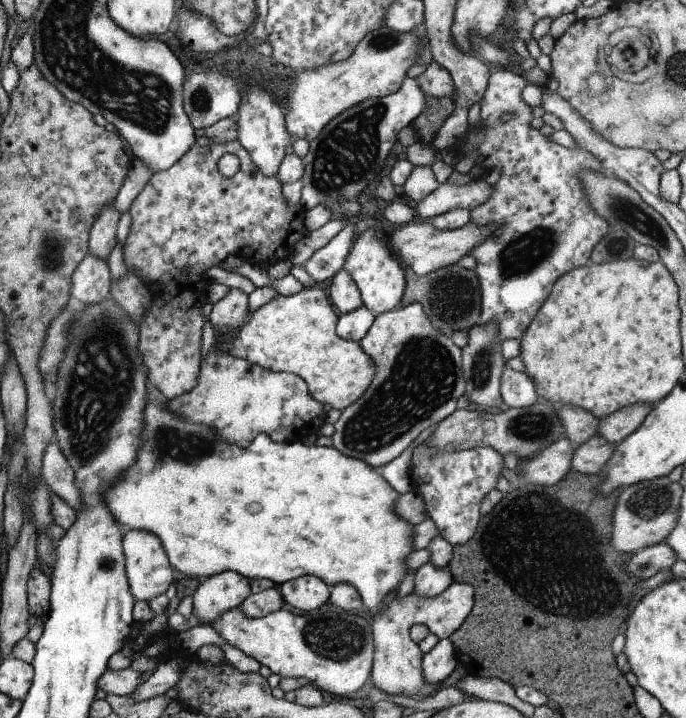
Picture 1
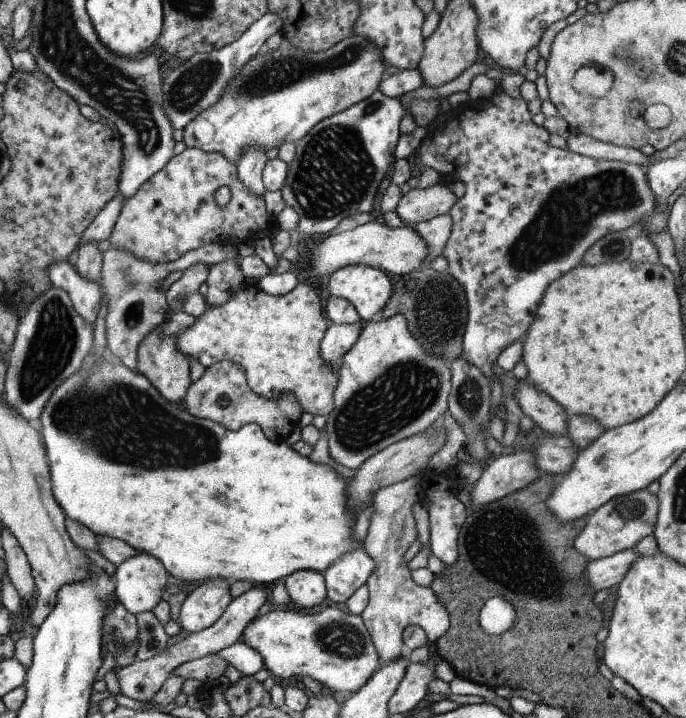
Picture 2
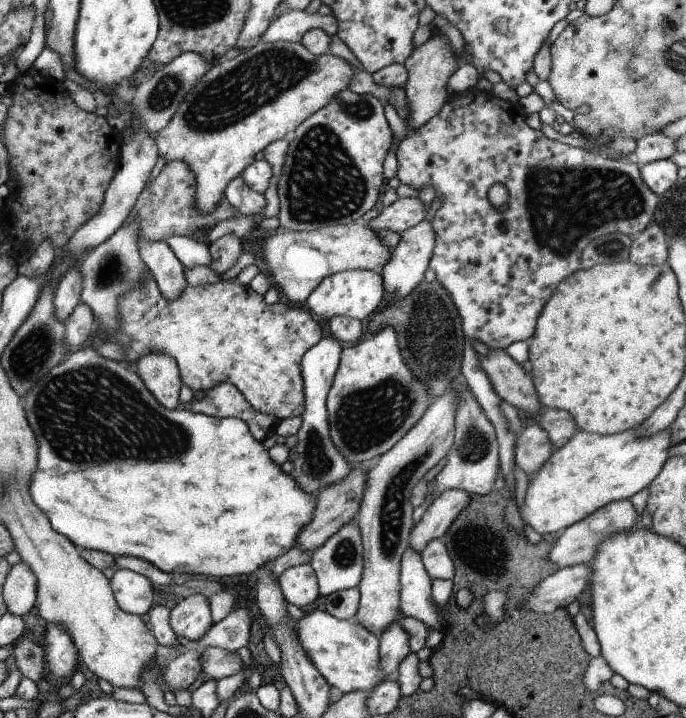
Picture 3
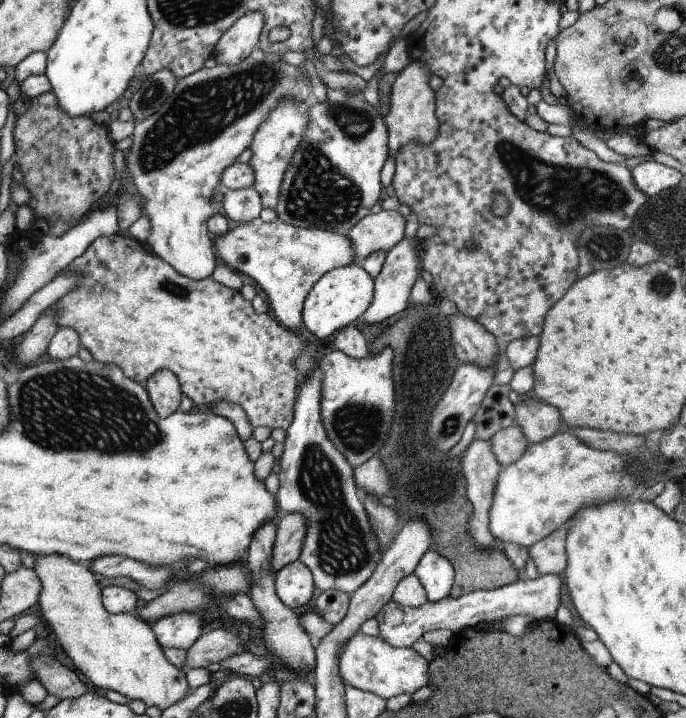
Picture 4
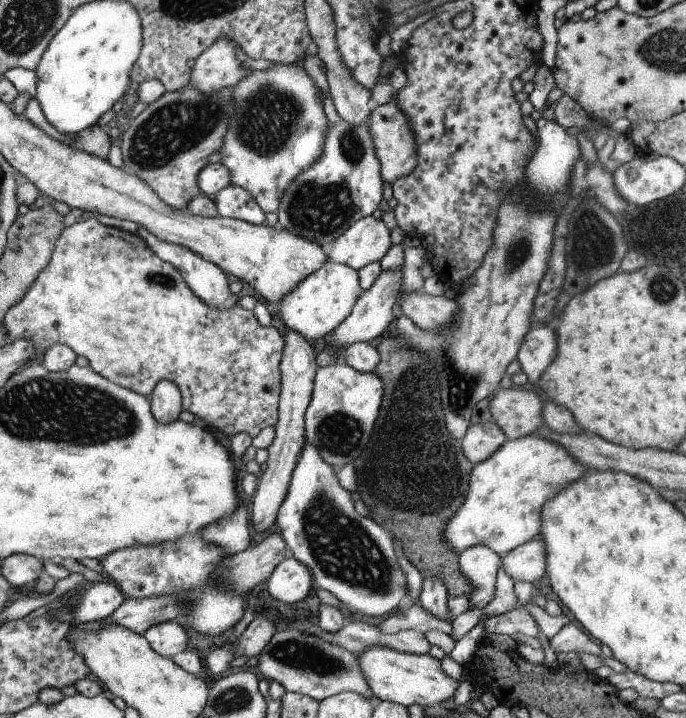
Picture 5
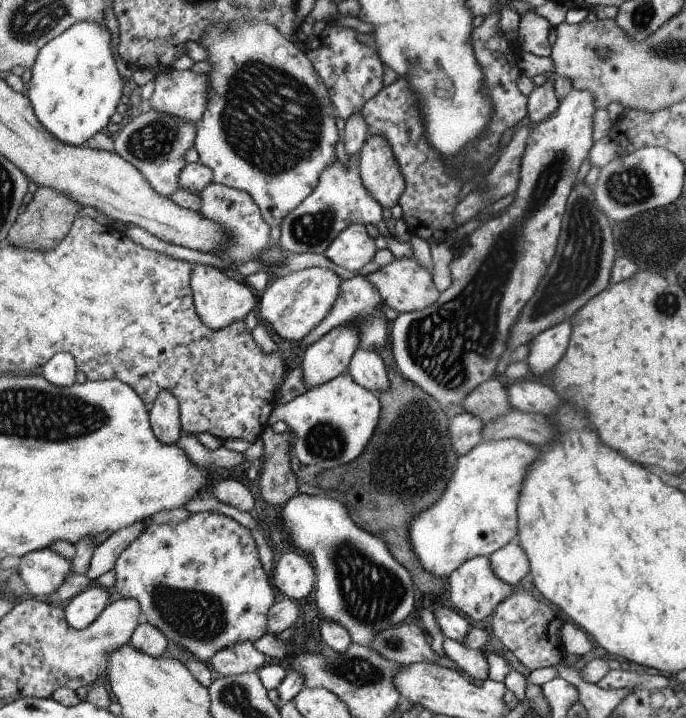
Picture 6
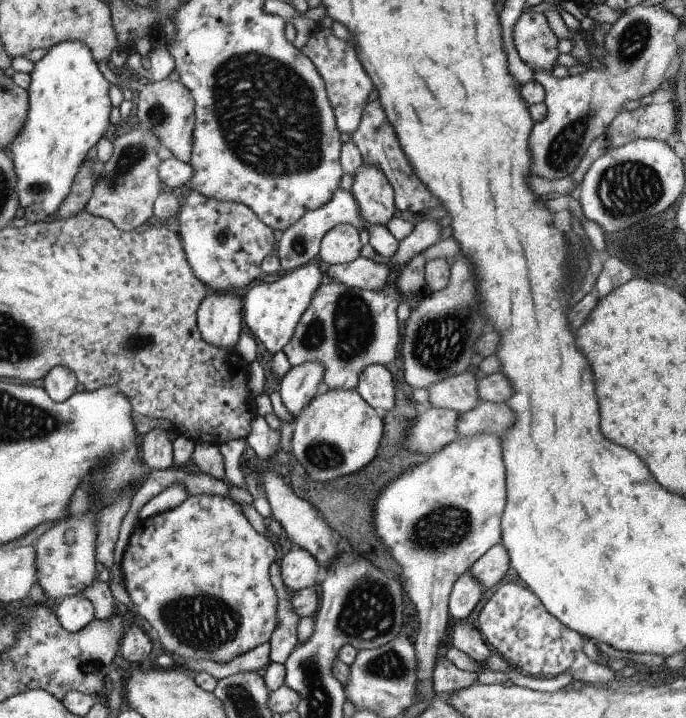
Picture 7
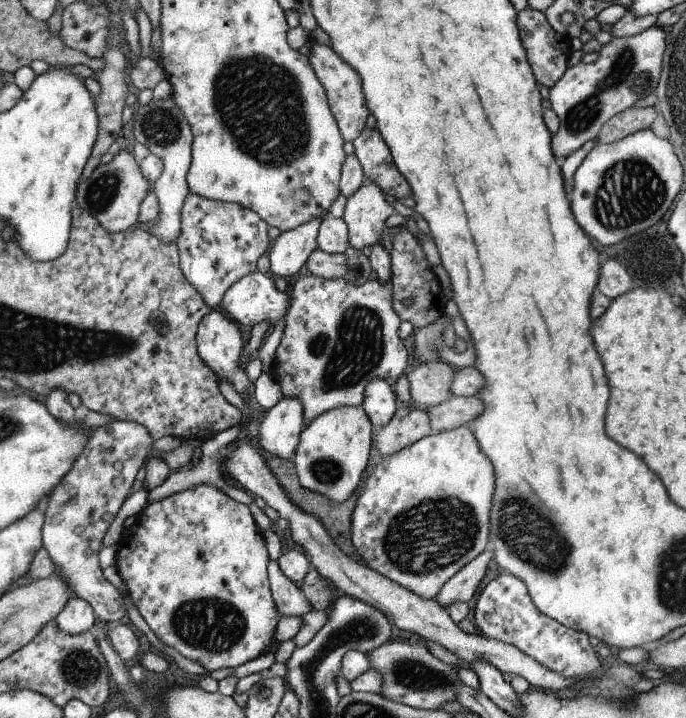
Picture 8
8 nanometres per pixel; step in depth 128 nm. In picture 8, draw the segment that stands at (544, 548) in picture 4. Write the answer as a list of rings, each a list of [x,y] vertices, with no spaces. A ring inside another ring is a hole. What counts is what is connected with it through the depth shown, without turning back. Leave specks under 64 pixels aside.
[[[489,547],[482,551],[474,560],[463,566],[456,576],[453,576],[440,588],[436,594],[435,602],[443,609],[448,608],[454,602],[468,602],[472,600],[474,593],[480,586],[489,563],[494,558],[494,550]]]

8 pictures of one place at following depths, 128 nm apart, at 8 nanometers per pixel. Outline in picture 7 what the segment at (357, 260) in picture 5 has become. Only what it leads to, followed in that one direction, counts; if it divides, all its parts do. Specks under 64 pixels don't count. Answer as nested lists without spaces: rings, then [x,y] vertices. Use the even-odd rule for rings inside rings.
[[[351,224],[334,226],[322,239],[318,261],[322,265],[348,264],[362,257],[360,230]]]

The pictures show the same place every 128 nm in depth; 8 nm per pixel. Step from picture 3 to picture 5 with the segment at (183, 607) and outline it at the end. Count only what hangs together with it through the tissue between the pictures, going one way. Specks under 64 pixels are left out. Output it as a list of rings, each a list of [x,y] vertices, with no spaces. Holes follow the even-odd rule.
[[[174,620],[156,624],[143,633],[149,648],[170,659],[186,649],[188,635],[188,630]]]

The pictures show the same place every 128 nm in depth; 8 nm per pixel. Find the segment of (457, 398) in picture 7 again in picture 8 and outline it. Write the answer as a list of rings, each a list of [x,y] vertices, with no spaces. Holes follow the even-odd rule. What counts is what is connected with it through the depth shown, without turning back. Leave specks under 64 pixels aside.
[[[443,361],[415,363],[405,375],[410,382],[410,394],[416,404],[421,408],[430,408],[436,404],[442,404],[444,400],[452,398],[452,380],[454,380],[456,369],[451,364]]]

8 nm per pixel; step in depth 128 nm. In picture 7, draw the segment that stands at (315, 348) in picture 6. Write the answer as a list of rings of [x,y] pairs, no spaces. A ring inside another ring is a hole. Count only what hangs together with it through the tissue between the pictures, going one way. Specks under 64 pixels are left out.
[[[304,362],[300,366],[291,366],[285,374],[278,391],[284,408],[290,412],[292,418],[300,414],[308,402],[323,391],[324,364],[322,362]]]

